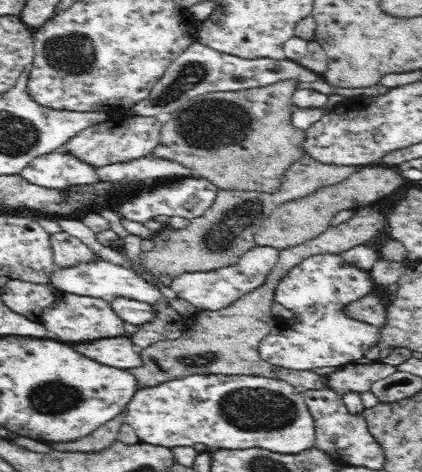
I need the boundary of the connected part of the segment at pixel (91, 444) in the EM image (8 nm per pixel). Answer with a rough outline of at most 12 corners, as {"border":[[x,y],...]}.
{"border":[[125,413],[81,439],[48,443],[60,452],[100,452],[118,441]]}

